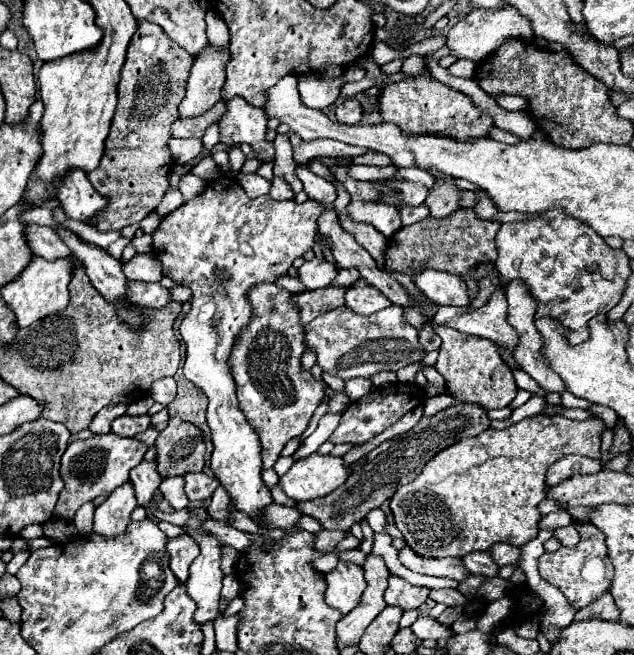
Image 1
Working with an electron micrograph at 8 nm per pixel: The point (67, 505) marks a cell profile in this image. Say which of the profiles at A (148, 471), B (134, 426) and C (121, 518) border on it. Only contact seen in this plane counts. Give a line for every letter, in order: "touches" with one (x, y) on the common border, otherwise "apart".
A: touches (132, 469)
B: touches (121, 435)
C: touches (118, 486)

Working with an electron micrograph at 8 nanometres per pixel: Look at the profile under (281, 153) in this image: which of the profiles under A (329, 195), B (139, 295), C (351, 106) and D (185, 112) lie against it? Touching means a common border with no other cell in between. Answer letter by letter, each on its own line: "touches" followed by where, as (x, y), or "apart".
A: touches (298, 177)
B: apart
C: apart
D: apart

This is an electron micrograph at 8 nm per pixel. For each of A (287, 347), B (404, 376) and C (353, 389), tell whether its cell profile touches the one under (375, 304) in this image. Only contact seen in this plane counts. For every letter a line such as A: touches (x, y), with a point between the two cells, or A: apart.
A: apart
B: apart
C: apart

